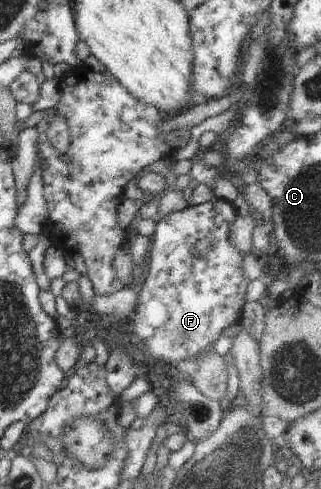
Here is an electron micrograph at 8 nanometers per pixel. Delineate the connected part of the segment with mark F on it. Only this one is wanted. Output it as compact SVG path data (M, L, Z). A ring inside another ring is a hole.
M213 194L206 203L155 217L156 229L150 247L149 274L138 294L136 309L132 314L135 322L130 337L143 340L148 366L158 363L163 366L164 372L164 366L171 364L175 367L178 362L187 358L194 360L198 354L213 348L213 343L223 335L226 328L239 322L243 305L247 302L245 292L250 280L243 278L240 271L246 252L235 248L230 240L229 227L237 216L232 203ZM197 247L204 248L203 258L193 254Z

